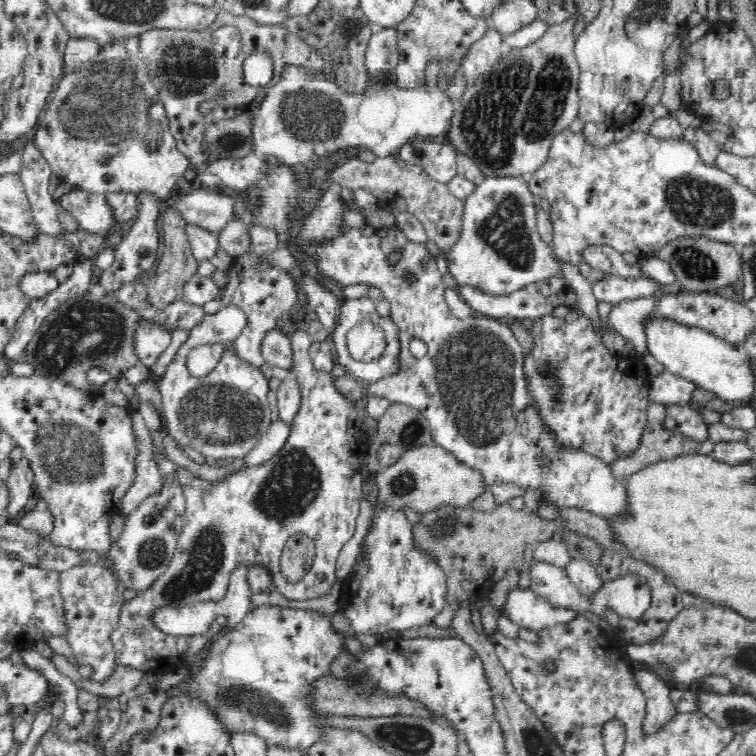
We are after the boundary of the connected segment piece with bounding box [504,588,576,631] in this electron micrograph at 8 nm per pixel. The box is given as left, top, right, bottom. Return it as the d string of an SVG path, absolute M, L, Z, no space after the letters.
M516 588L510 592L504 606L519 627L528 627L537 631L547 626L569 621L576 616L576 612L572 610L553 607L545 598L530 588L524 590Z

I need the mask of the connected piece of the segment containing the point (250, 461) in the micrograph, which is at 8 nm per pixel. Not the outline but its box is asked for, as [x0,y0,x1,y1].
[245,420,292,466]

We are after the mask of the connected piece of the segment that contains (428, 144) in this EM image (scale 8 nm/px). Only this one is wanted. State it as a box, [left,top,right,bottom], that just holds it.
[392,135,459,183]

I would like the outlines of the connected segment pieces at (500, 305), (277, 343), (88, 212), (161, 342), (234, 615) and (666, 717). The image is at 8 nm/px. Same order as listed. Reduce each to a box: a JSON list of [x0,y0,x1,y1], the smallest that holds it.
[[458,273,578,321],[261,330,295,374],[60,190,113,231],[137,320,171,366],[224,568,252,626],[637,668,679,736]]

